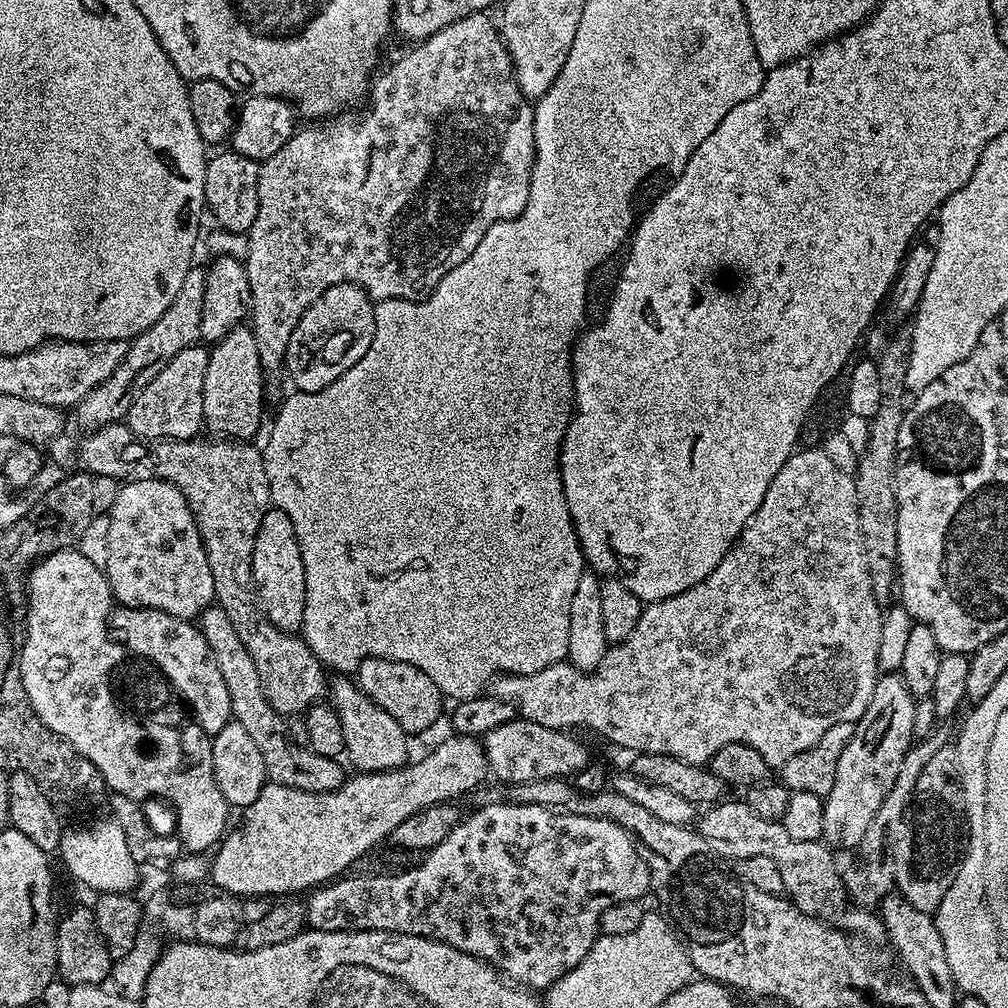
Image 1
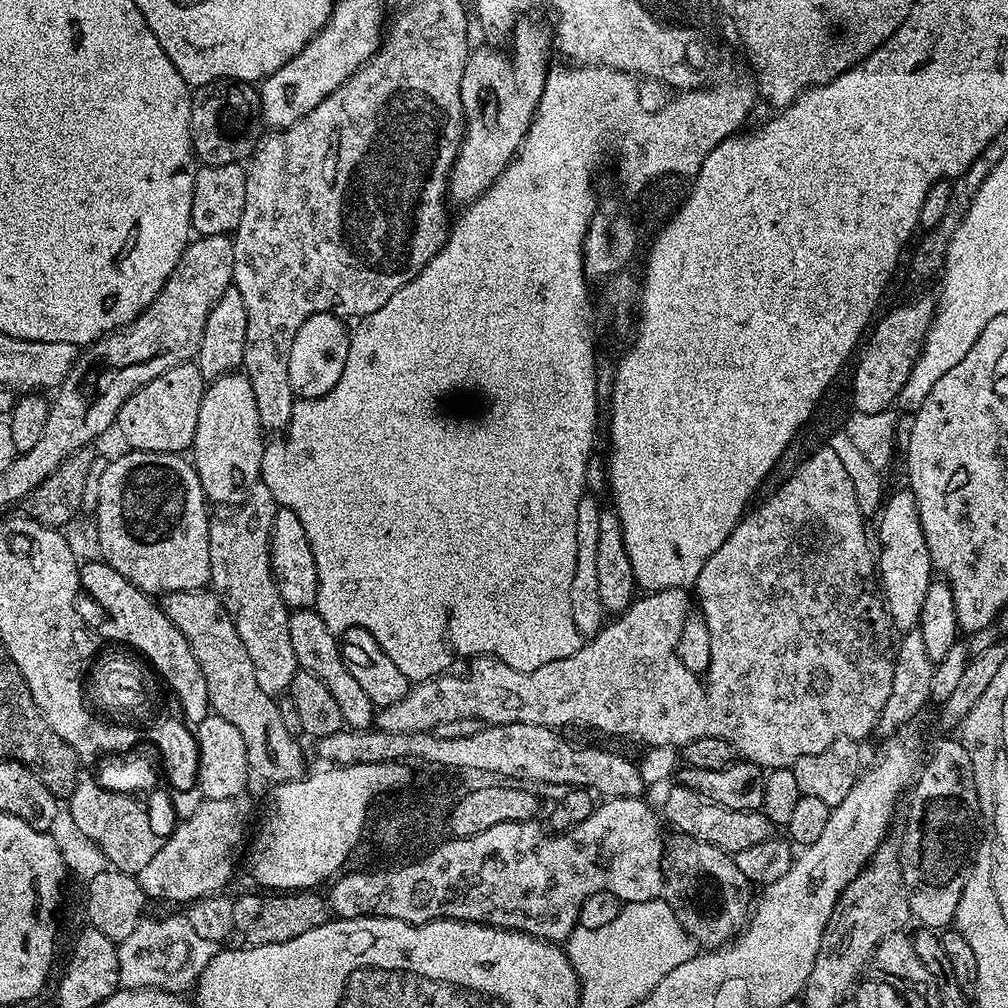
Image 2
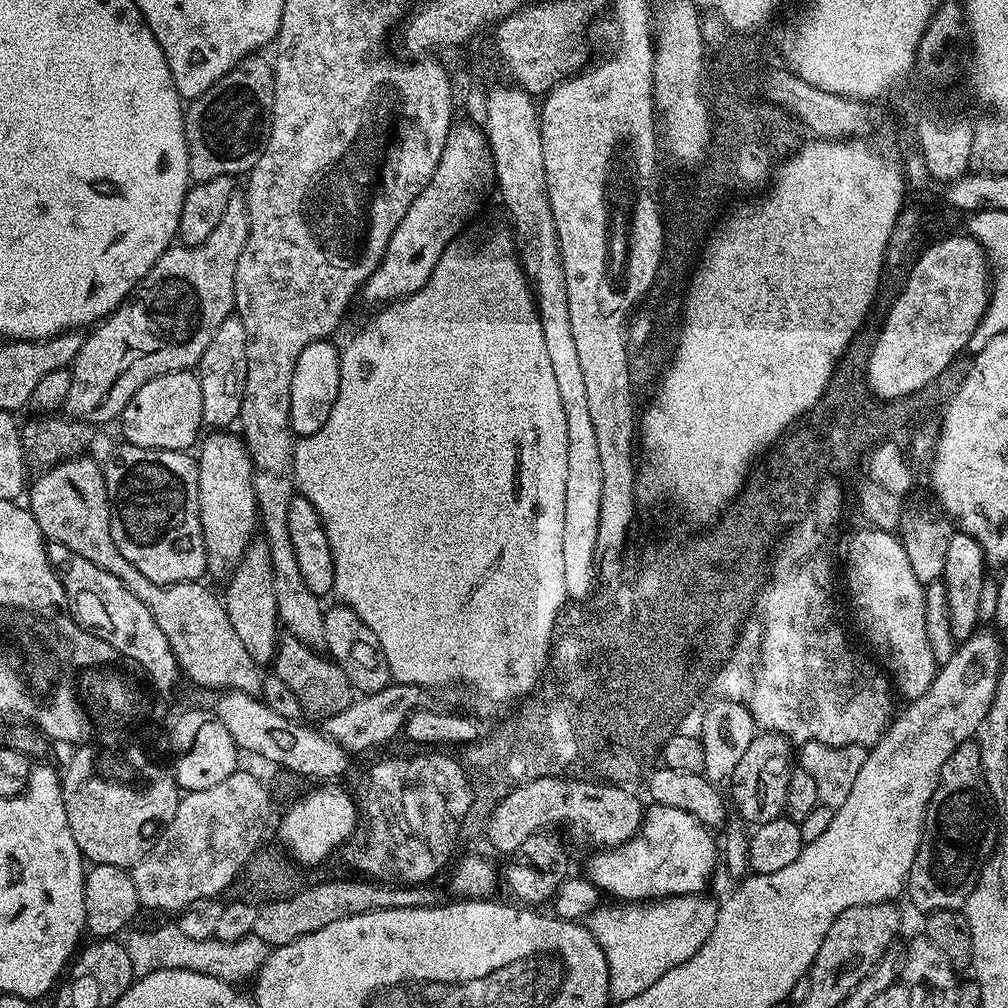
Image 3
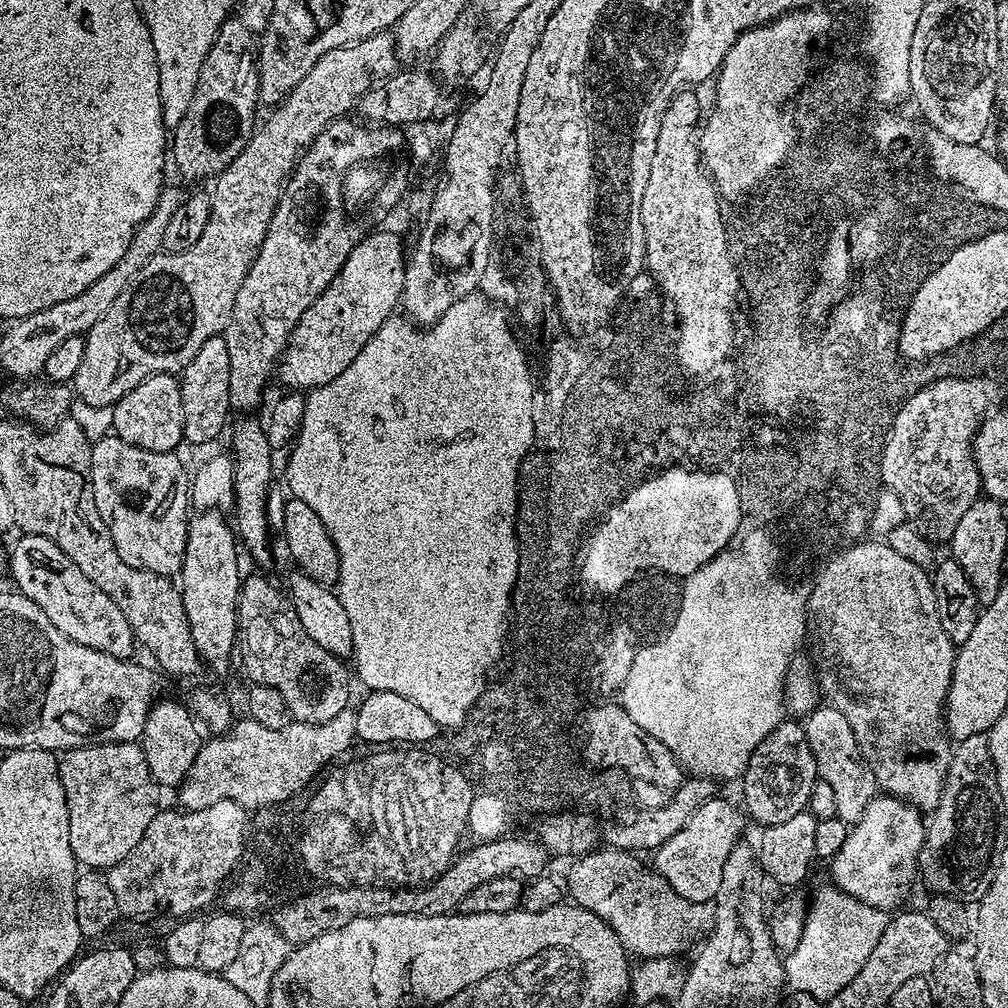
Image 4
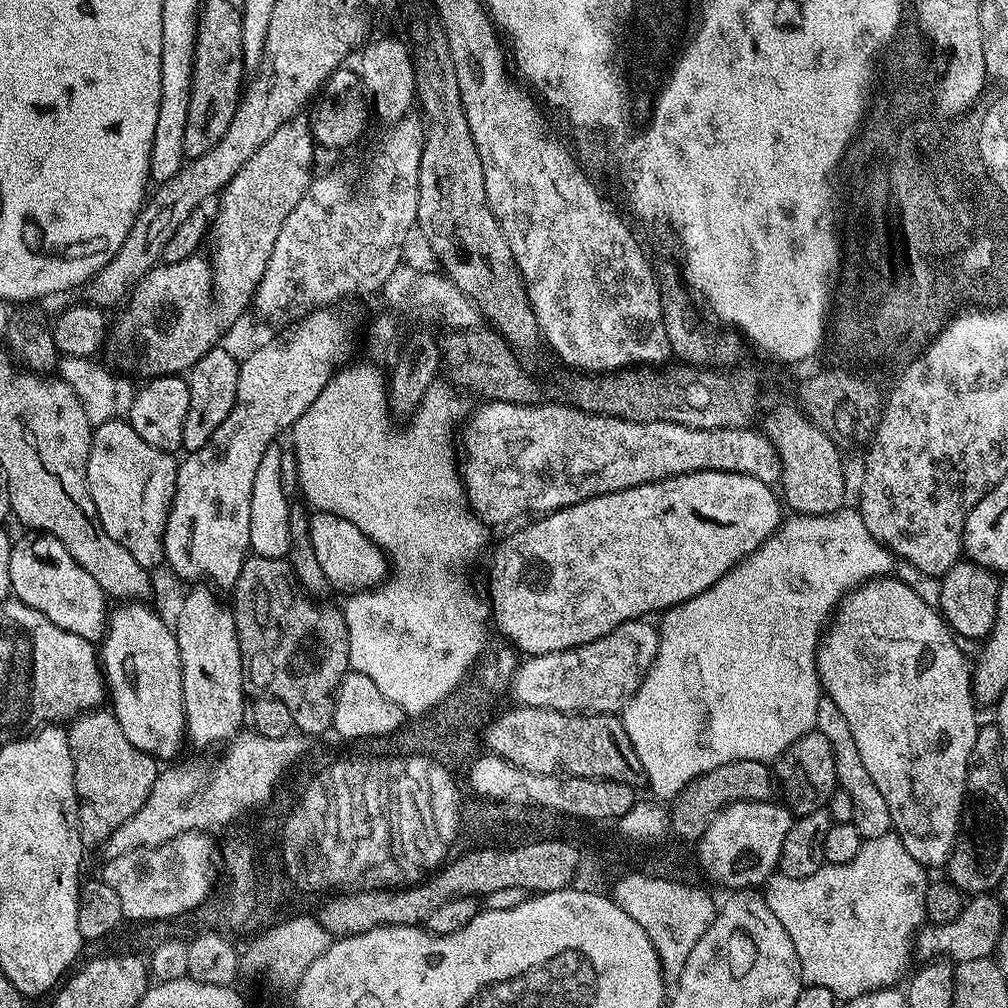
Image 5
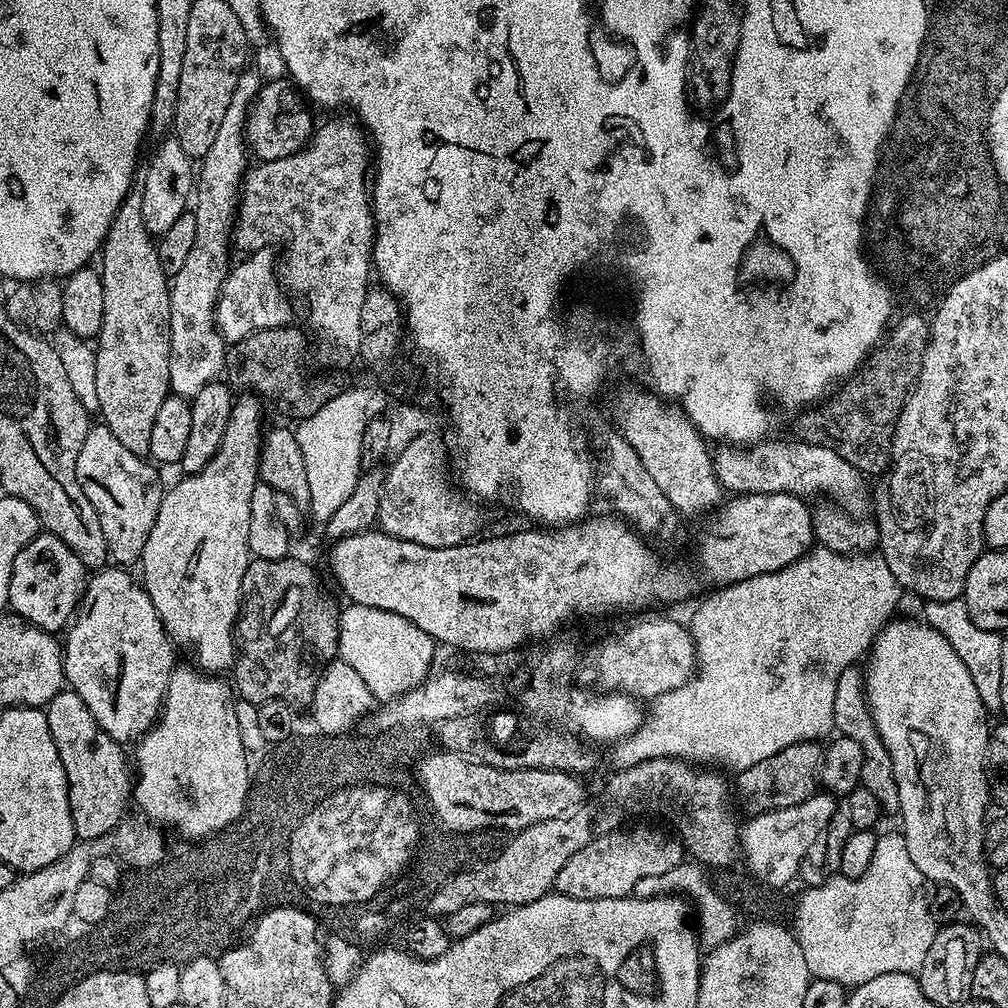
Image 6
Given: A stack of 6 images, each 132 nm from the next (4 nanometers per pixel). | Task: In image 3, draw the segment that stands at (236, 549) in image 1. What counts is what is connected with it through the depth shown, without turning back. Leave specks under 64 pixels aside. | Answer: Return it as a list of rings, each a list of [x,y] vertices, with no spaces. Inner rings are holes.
[[[263,538],[253,539],[247,550],[244,551],[244,557],[238,562],[238,566],[232,572],[232,575],[227,577],[225,584],[228,585],[225,586],[224,592],[222,591],[222,599],[226,614],[230,618],[230,626],[234,626],[234,630],[238,633],[238,639],[242,641],[242,646],[246,646],[246,654],[250,654],[250,658],[257,666],[271,665],[278,647],[278,635],[276,636],[278,617],[276,614],[276,603],[274,602],[270,550]]]

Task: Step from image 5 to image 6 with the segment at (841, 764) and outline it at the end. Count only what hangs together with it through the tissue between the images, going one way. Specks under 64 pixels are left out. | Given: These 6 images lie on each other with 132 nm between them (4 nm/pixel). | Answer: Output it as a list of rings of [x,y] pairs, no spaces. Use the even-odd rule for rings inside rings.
[[[853,666],[842,670],[842,678],[838,678],[838,687],[834,690],[834,728],[846,738],[854,738],[862,748],[862,774],[860,782],[863,788],[874,794],[876,804],[881,813],[899,813],[898,784],[894,782],[894,766],[890,762],[890,754],[874,726],[874,718],[868,709],[868,697],[864,695],[864,672]]]

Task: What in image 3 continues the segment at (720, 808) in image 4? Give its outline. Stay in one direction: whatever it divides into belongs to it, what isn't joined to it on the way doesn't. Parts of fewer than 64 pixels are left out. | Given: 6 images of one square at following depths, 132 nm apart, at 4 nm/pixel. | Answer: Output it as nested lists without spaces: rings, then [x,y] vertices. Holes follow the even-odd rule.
[[[653,803],[645,811],[640,831],[624,844],[616,848],[596,850],[588,860],[587,879],[591,880],[601,893],[609,892],[620,902],[655,902],[670,896],[691,896],[703,893],[708,879],[712,876],[716,864],[718,868],[718,840],[710,829],[686,810],[678,810],[674,806],[662,806]]]

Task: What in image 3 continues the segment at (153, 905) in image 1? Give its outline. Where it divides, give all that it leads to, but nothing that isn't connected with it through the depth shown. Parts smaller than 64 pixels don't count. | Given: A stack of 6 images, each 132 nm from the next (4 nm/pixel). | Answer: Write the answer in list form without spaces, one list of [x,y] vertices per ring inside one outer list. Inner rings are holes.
[[[177,923],[166,924],[152,932],[136,932],[129,940],[126,947],[130,954],[132,973],[135,977],[156,973],[162,969],[194,970],[200,974],[210,974],[220,981],[231,984],[248,978],[251,979],[259,972],[270,951],[260,938],[254,934],[247,935],[234,943],[222,942],[216,937],[204,940],[189,938],[182,932]]]

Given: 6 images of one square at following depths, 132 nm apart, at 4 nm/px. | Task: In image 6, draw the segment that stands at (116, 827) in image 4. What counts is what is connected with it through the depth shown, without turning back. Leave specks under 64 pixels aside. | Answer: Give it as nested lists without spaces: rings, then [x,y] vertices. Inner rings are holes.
[[[65,690],[56,695],[52,701],[46,706],[46,722],[50,726],[50,738],[54,738],[54,746],[58,746],[58,758],[62,758],[62,766],[66,770],[66,782],[68,783],[68,797],[70,798],[70,818],[74,822],[74,830],[76,831],[77,841],[93,840],[99,836],[108,836],[116,831],[116,827],[125,819],[128,804],[130,808],[130,793],[134,787],[134,772],[130,767],[130,756],[124,753],[125,745],[121,741],[110,738],[110,734],[106,734],[106,730],[102,730],[102,726],[98,726],[98,722],[94,718],[94,714],[90,714],[90,710],[86,706],[86,702],[82,702],[82,698],[78,698],[78,694],[71,690]]]

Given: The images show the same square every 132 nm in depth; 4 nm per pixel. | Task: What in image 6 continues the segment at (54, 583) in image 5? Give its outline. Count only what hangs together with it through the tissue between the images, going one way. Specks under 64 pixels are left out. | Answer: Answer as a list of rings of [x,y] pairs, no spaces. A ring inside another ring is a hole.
[[[41,534],[20,551],[18,558],[14,558],[8,603],[15,615],[36,628],[56,634],[60,627],[63,629],[75,617],[85,587],[86,569],[74,550],[70,550],[70,546],[66,546],[66,542],[57,536]]]

